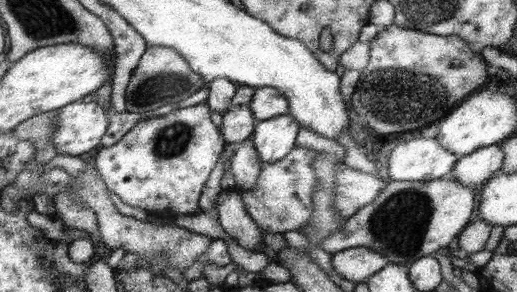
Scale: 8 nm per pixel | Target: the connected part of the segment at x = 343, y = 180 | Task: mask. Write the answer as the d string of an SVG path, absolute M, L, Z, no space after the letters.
M344 162L336 167L336 190L334 191L336 212L345 220L355 215L364 205L369 205L381 193L385 181L372 173L347 167Z

